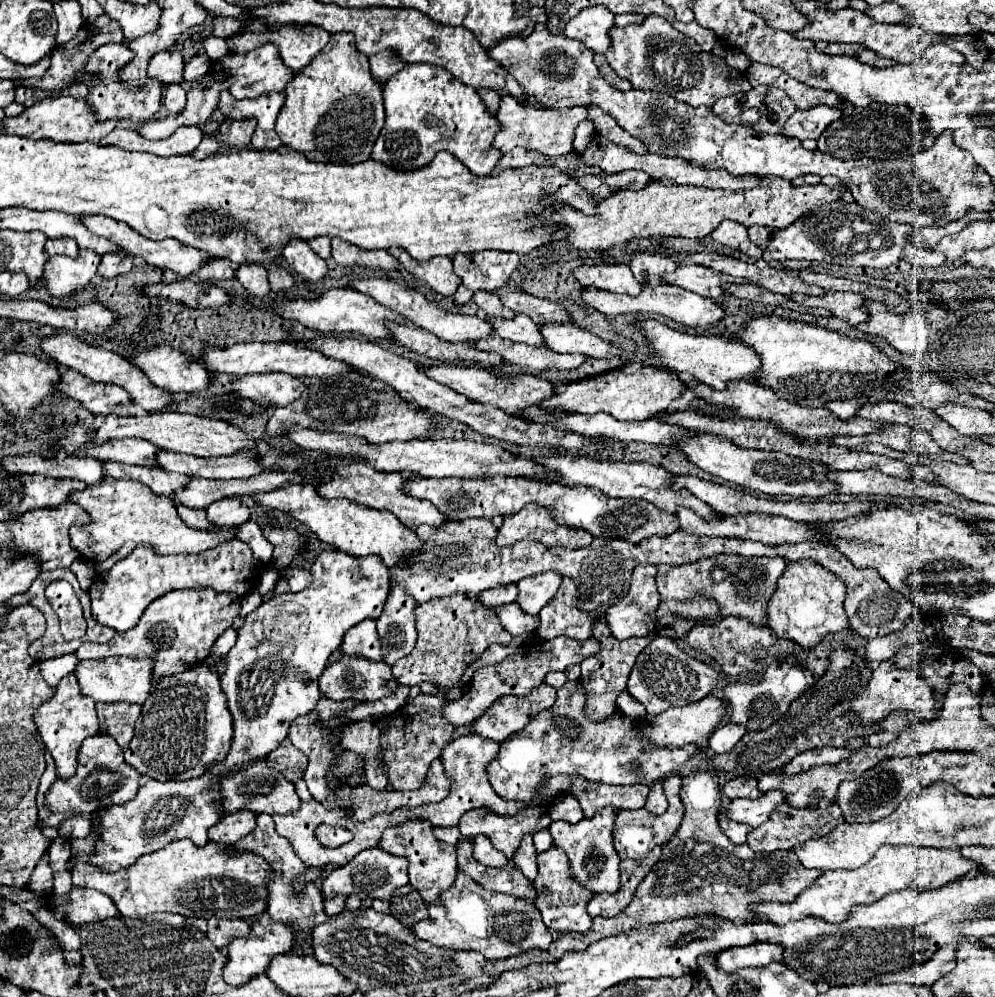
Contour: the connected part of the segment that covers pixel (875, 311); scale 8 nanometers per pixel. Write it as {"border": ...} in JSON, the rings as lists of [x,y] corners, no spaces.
{"border":[[[867,302],[865,308],[869,310],[869,320],[859,324],[857,330],[887,340],[897,352],[921,356],[927,350],[927,320],[923,312],[903,312],[895,314],[889,312],[881,302]]]}

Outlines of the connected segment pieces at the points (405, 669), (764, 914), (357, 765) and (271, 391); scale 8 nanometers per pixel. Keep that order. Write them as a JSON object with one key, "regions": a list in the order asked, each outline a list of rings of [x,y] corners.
{"regions":[[[[449,596],[437,598],[433,602],[419,604],[415,608],[419,638],[411,654],[397,660],[393,664],[393,676],[399,684],[409,686],[409,668],[413,670],[413,684],[423,680],[437,682],[441,686],[453,686],[465,672],[469,664],[473,664],[491,644],[507,646],[511,642],[511,634],[499,624],[497,616],[485,608],[475,596]]],[[[881,846],[871,862],[855,870],[831,870],[821,874],[807,890],[803,890],[793,902],[755,902],[751,906],[755,914],[755,922],[773,922],[773,924],[787,924],[791,920],[801,920],[807,916],[821,918],[825,922],[845,922],[857,904],[873,904],[887,896],[889,892],[897,890],[935,890],[941,888],[979,866],[959,854],[959,850],[937,850],[937,848],[917,848],[917,846]]],[[[343,750],[343,754],[331,762],[327,782],[329,782],[329,786],[333,786],[333,790],[337,790],[341,784],[349,784],[349,786],[363,784],[365,782],[363,762],[361,762],[359,754],[351,752],[351,750]]],[[[273,372],[273,374],[241,376],[231,384],[231,390],[241,394],[243,398],[261,400],[271,408],[277,408],[277,406],[287,406],[295,402],[303,394],[305,386],[299,378]]]]}

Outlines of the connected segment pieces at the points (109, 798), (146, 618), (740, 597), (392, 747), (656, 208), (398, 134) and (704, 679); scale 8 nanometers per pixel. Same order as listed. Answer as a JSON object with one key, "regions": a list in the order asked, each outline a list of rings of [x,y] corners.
{"regions":[[[[97,734],[93,738],[87,738],[81,754],[79,754],[79,766],[77,774],[71,780],[55,780],[51,790],[47,792],[47,806],[53,812],[71,812],[77,816],[67,818],[59,826],[59,836],[69,840],[69,838],[85,838],[89,834],[89,814],[107,808],[111,804],[125,804],[135,798],[139,790],[139,778],[137,770],[133,770],[125,758],[123,758],[123,748],[113,742],[113,738],[105,734]]],[[[191,588],[173,590],[155,598],[143,612],[139,624],[129,632],[117,632],[105,644],[81,644],[75,652],[79,660],[87,658],[107,658],[107,656],[133,656],[155,658],[153,674],[173,676],[181,670],[189,670],[209,656],[213,642],[231,626],[233,618],[239,614],[241,598],[237,594],[221,594],[213,588]]],[[[717,554],[711,558],[701,558],[691,564],[659,566],[655,584],[661,594],[661,600],[673,600],[673,598],[685,600],[701,592],[719,602],[721,618],[739,616],[739,618],[749,618],[749,622],[765,624],[767,602],[773,596],[775,582],[783,574],[785,566],[787,566],[787,560],[783,558],[745,558],[745,556],[733,556],[733,554]]],[[[419,694],[415,698],[415,704],[401,706],[399,712],[395,712],[391,718],[391,726],[381,736],[381,742],[385,744],[385,768],[389,772],[389,784],[393,790],[417,790],[423,786],[427,770],[435,758],[441,756],[441,750],[445,744],[453,740],[455,726],[451,722],[445,722],[445,716],[441,714],[445,702],[435,696]]],[[[761,178],[761,186],[751,188],[751,190],[709,190],[709,188],[699,188],[699,186],[667,186],[663,182],[653,180],[643,190],[619,190],[619,192],[611,194],[609,198],[599,202],[599,206],[595,208],[595,214],[591,214],[591,216],[587,216],[579,210],[573,210],[569,206],[563,206],[555,214],[551,214],[547,220],[565,224],[565,238],[569,240],[569,250],[597,250],[597,248],[611,248],[615,244],[623,244],[633,238],[649,238],[649,236],[705,238],[725,218],[735,220],[747,228],[753,224],[767,226],[767,228],[785,228],[785,226],[791,226],[803,214],[807,214],[823,204],[835,202],[839,198],[841,198],[841,190],[837,186],[817,184],[817,186],[795,188],[791,182],[781,180],[781,178]]],[[[409,64],[383,86],[385,126],[373,146],[371,158],[395,170],[417,170],[433,160],[441,150],[451,152],[473,174],[489,174],[503,156],[493,148],[493,138],[501,124],[485,108],[479,94],[457,82],[441,66]]],[[[657,636],[637,658],[629,682],[627,692],[645,706],[647,714],[661,714],[667,708],[675,706],[687,706],[693,702],[699,702],[707,694],[713,692],[717,682],[717,672],[691,656],[687,656],[683,650],[677,648],[677,644],[669,638]]]]}

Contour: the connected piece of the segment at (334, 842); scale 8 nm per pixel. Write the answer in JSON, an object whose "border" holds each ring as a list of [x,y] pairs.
{"border":[[[325,824],[319,826],[315,830],[315,834],[317,834],[317,840],[329,848],[337,848],[337,846],[341,846],[353,838],[353,834],[349,834],[349,830],[345,830],[343,826],[337,828],[337,826],[325,826]]]}

